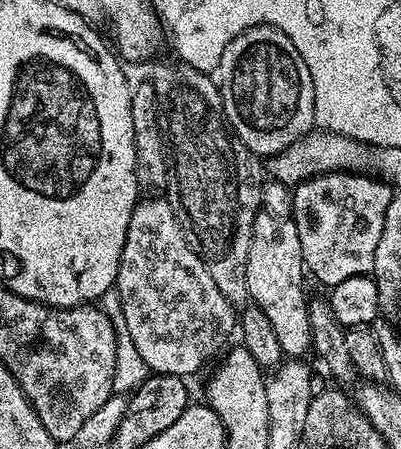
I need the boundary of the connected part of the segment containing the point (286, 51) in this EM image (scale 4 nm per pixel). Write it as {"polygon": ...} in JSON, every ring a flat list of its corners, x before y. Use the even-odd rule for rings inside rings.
{"polygon":[[253,26,225,46,219,67,225,118,252,154,272,156,314,129,315,92,299,48,273,26]]}

